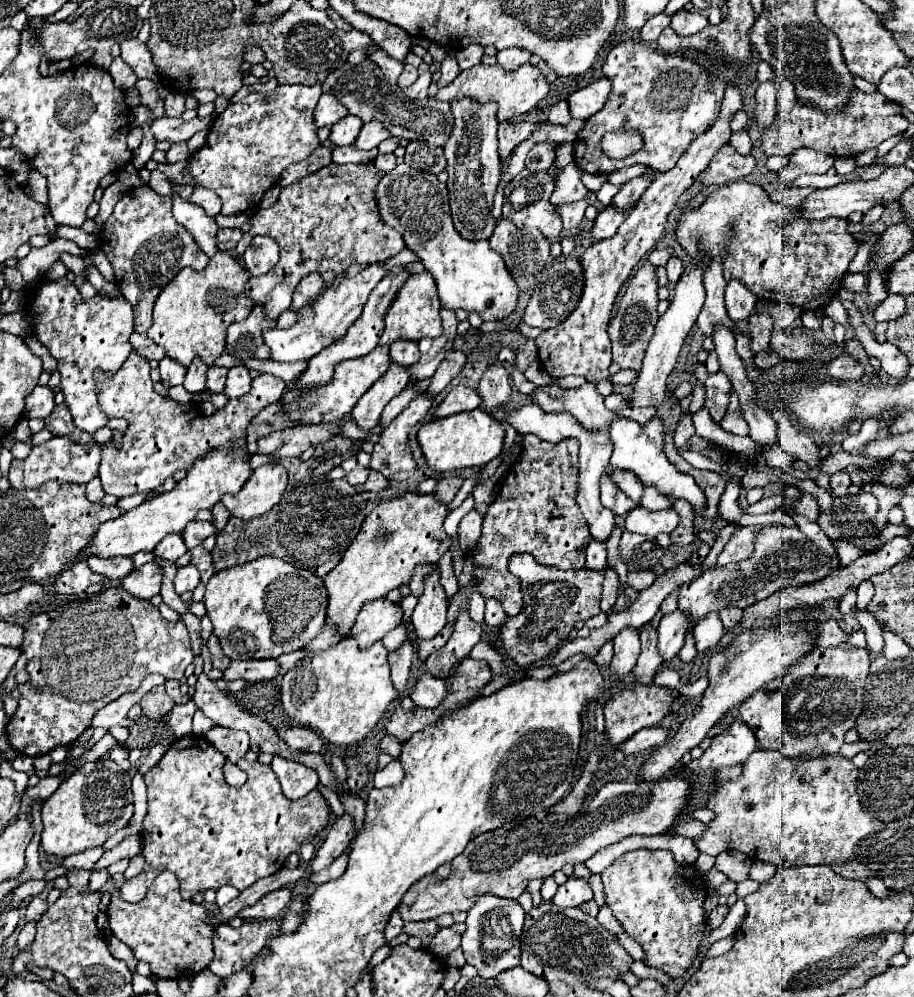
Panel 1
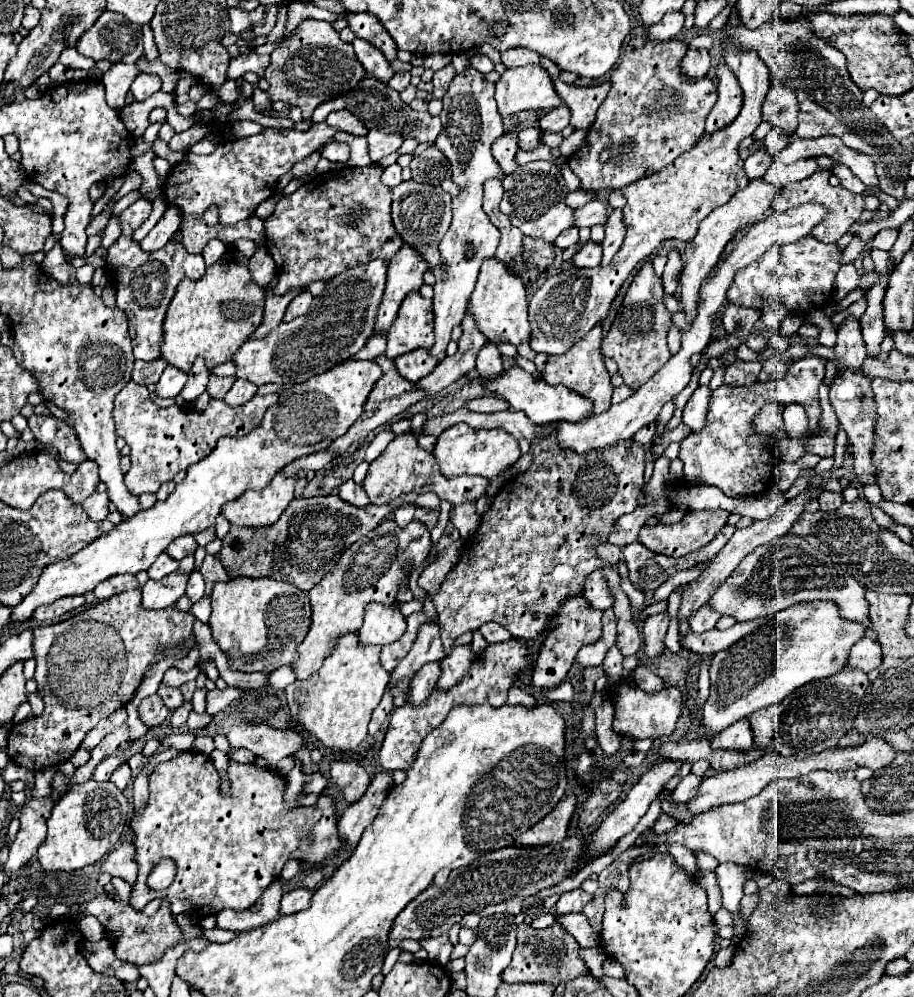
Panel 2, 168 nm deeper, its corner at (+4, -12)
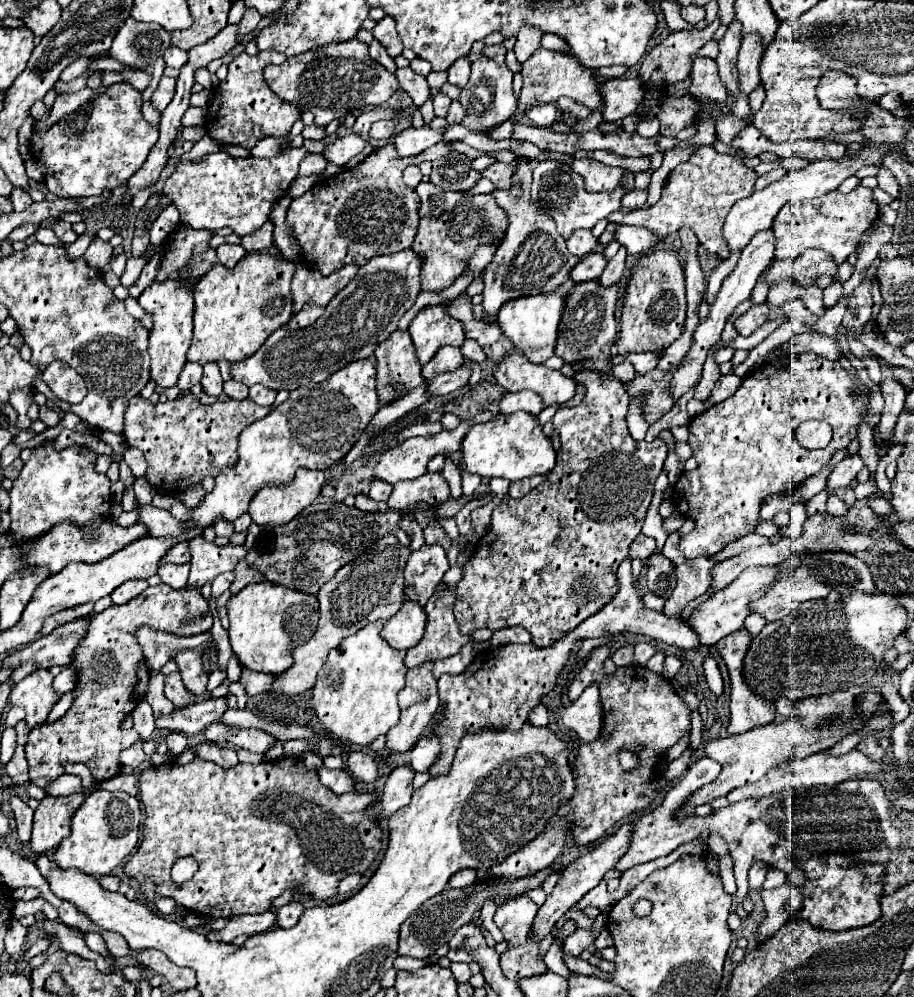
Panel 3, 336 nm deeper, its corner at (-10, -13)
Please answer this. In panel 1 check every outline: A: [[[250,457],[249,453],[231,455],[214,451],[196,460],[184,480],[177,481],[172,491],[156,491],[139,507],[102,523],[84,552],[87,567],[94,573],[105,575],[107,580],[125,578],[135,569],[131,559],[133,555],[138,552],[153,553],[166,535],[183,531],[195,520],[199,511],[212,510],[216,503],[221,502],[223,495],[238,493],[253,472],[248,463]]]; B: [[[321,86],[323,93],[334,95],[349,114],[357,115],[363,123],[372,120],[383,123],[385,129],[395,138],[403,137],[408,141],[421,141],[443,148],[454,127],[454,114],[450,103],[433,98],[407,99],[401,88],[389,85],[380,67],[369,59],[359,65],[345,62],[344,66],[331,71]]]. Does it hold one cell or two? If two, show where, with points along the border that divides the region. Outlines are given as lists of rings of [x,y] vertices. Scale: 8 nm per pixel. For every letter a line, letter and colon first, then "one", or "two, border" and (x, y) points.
A: two, border (84, 557), (90, 554), (97, 554), (100, 557), (122, 555), (130, 558)
B: one

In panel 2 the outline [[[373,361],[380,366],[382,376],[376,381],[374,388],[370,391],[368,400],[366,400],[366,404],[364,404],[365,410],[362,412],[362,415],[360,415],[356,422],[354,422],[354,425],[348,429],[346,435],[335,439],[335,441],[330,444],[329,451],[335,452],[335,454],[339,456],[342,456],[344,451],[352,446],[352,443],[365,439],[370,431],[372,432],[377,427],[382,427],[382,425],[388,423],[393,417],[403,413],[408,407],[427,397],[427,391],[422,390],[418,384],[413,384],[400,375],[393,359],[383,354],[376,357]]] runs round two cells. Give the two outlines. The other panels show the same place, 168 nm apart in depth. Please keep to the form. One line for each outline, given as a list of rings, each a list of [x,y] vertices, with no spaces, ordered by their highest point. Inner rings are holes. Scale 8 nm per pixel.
[[[383,354],[376,357],[373,361],[380,366],[382,376],[376,381],[374,388],[370,391],[368,400],[364,404],[365,410],[374,410],[380,403],[386,402],[387,399],[398,398],[398,395],[410,391],[413,386],[412,382],[400,375],[393,359]]]
[[[413,384],[410,391],[403,392],[398,398],[387,399],[380,403],[374,410],[364,410],[354,425],[348,429],[346,435],[335,439],[330,444],[329,451],[342,456],[352,443],[365,439],[370,431],[388,423],[396,415],[400,415],[414,403],[418,403],[427,397],[427,391],[422,390],[418,384]]]

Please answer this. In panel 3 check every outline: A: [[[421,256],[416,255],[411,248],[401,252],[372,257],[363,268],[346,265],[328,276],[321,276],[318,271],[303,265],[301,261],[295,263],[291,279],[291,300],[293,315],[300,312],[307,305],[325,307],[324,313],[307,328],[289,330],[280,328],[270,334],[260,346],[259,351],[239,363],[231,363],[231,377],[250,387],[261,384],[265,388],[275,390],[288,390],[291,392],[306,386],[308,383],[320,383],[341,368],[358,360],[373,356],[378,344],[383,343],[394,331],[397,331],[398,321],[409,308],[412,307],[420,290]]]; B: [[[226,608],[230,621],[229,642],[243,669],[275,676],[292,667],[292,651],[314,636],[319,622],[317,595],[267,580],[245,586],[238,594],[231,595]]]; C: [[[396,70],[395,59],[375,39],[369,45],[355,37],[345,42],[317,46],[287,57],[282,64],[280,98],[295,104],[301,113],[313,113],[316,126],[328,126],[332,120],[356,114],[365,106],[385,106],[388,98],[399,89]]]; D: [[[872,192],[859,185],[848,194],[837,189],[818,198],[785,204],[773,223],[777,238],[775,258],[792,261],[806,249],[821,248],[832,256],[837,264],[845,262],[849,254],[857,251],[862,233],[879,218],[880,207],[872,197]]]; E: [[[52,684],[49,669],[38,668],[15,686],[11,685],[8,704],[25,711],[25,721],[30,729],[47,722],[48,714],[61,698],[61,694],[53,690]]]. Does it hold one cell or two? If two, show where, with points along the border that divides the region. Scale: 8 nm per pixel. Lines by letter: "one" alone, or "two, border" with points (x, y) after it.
A: two, border (358, 269), (342, 288), (325, 307)
B: one
C: two, border (369, 45), (368, 54), (394, 73)
D: one
E: one

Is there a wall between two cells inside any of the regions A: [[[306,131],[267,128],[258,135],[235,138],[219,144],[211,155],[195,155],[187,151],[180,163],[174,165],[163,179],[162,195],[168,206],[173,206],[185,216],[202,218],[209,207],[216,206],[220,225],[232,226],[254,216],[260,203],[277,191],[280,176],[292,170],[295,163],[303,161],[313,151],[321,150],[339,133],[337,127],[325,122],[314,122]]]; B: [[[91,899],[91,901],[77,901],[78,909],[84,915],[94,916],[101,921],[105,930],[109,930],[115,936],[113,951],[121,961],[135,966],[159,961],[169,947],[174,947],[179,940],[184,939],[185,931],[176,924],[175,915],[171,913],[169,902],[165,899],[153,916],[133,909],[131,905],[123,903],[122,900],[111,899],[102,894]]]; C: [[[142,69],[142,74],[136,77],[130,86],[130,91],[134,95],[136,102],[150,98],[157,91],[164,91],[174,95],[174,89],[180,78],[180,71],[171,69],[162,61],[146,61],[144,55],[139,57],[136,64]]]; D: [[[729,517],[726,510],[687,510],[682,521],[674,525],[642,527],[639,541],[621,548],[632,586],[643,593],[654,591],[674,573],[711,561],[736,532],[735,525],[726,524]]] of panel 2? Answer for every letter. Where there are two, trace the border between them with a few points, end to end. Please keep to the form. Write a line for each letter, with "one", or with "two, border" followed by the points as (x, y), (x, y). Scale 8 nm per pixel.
A: one
B: one
C: two, border (143, 72), (155, 73), (159, 77), (159, 88), (161, 90)
D: two, border (726, 524), (708, 544), (682, 556), (667, 556), (650, 550), (638, 541)

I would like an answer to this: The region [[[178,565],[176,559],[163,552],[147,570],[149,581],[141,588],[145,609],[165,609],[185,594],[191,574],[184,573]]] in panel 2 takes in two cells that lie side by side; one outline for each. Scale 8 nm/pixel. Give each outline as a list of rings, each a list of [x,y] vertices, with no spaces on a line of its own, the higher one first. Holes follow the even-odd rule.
[[[166,552],[161,553],[154,561],[154,564],[150,566],[150,569],[147,570],[149,579],[154,581],[160,581],[170,575],[174,570],[178,570],[179,562],[176,561],[173,557],[169,557]]]
[[[178,568],[160,581],[149,579],[141,588],[142,606],[145,609],[159,610],[175,604],[185,594],[190,575]]]

